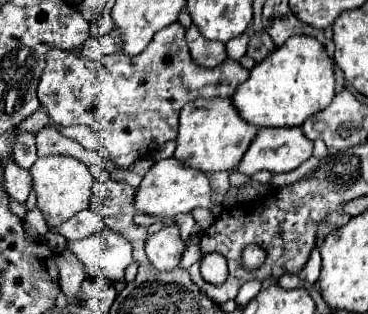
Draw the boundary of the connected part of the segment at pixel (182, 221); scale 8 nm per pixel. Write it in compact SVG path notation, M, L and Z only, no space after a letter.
M185 213L185 215L177 215L173 221L177 223L177 227L179 227L179 235L181 235L181 239L183 239L185 247L187 247L187 241L189 241L191 229L193 229L193 225L195 225L195 223L193 223L193 217L191 217L189 213Z

